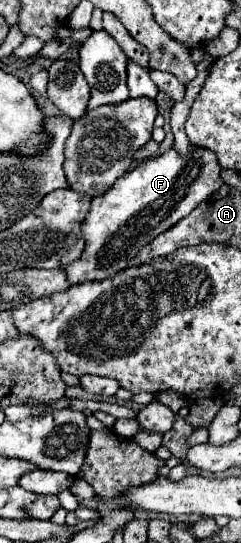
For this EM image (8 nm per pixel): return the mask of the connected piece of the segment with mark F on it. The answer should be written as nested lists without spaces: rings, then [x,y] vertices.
[[[194,147],[190,155],[182,157],[170,149],[164,155],[142,161],[126,173],[116,187],[92,199],[90,211],[82,223],[84,253],[78,261],[64,267],[70,285],[100,281],[126,269],[146,243],[192,213],[198,203],[208,199],[220,187],[220,183],[216,155],[204,147]]]

